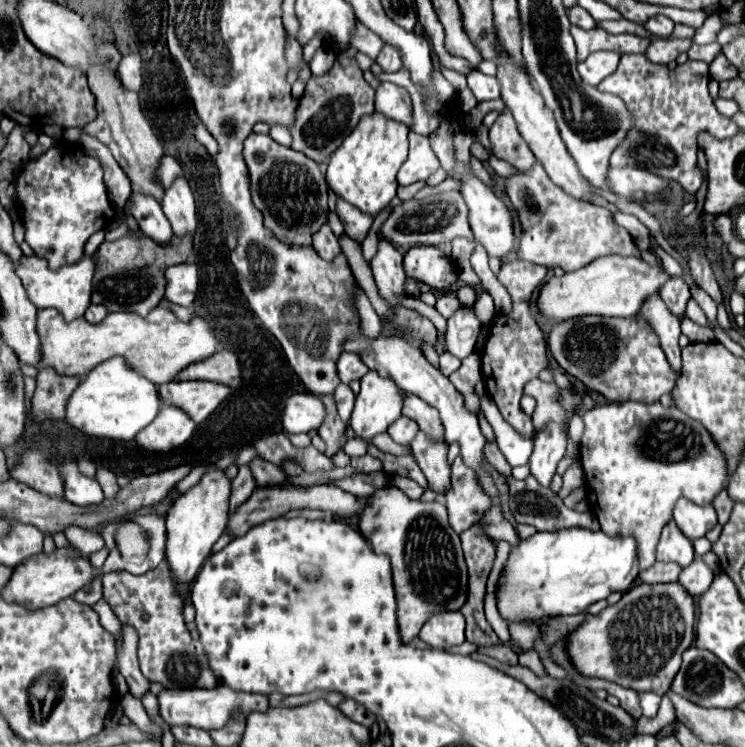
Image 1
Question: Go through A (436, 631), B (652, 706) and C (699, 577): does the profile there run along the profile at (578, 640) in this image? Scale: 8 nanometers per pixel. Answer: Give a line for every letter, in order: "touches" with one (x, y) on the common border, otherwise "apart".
A: apart
B: touches (651, 692)
C: touches (687, 590)

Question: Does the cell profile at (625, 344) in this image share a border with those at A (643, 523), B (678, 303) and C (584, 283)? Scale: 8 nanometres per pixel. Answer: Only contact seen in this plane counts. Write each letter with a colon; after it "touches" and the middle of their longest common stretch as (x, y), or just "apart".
A: touches (631, 400)
B: apart
C: touches (594, 314)

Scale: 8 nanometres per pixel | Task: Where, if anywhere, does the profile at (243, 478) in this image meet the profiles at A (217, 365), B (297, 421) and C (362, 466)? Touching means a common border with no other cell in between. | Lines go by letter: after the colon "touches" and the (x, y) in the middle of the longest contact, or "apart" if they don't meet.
A: apart
B: apart
C: apart

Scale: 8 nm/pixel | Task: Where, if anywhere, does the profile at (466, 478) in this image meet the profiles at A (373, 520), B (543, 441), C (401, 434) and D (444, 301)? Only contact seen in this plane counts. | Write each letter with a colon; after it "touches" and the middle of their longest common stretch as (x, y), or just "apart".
A: touches (448, 517)
B: apart
C: apart
D: apart

